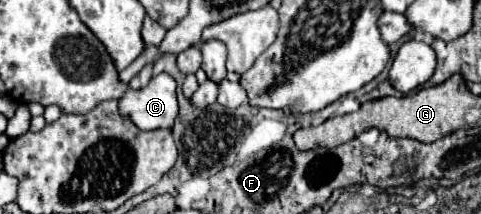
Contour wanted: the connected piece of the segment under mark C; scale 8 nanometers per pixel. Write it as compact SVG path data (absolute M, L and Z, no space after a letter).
M160 73L144 89L128 89L120 99L120 113L132 117L142 131L170 129L178 117L174 77Z

